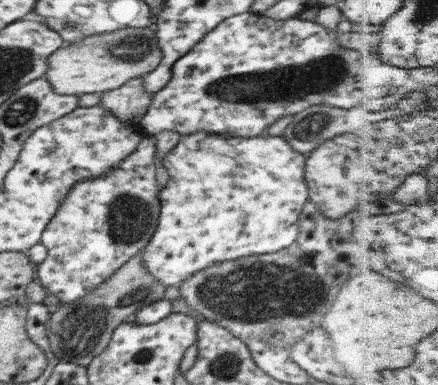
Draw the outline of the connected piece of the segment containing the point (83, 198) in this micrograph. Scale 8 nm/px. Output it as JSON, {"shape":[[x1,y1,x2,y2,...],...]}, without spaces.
{"shape":[[147,134,119,167,111,168,107,175,89,181,77,182,71,186,67,197,61,201,55,216,48,222,40,243,48,250,45,260,36,267,37,281,49,288,61,303,75,303,97,286,103,284,118,268,132,256,141,253,155,233,160,215,159,194,162,187,157,185,157,167,153,165,156,154,154,135]]}

